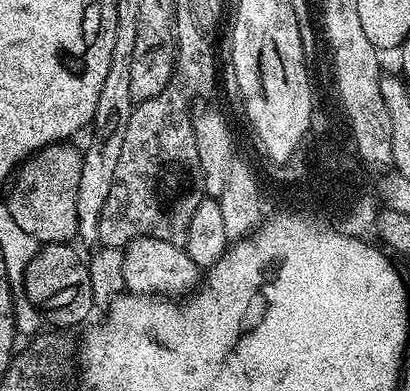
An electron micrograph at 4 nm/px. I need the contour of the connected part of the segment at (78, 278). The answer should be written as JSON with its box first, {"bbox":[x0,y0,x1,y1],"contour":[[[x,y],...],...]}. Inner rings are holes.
{"bbox":[24,243,94,330],"contour":[[[71,243],[67,244],[46,244],[39,248],[34,254],[34,258],[30,258],[30,266],[26,266],[26,274],[24,275],[24,285],[26,286],[26,294],[30,298],[30,302],[40,311],[41,317],[45,321],[48,320],[53,324],[53,329],[62,330],[60,328],[72,328],[75,324],[80,324],[94,309],[94,301],[92,299],[92,273],[89,265],[84,265],[84,260],[78,253],[72,249]]]}

